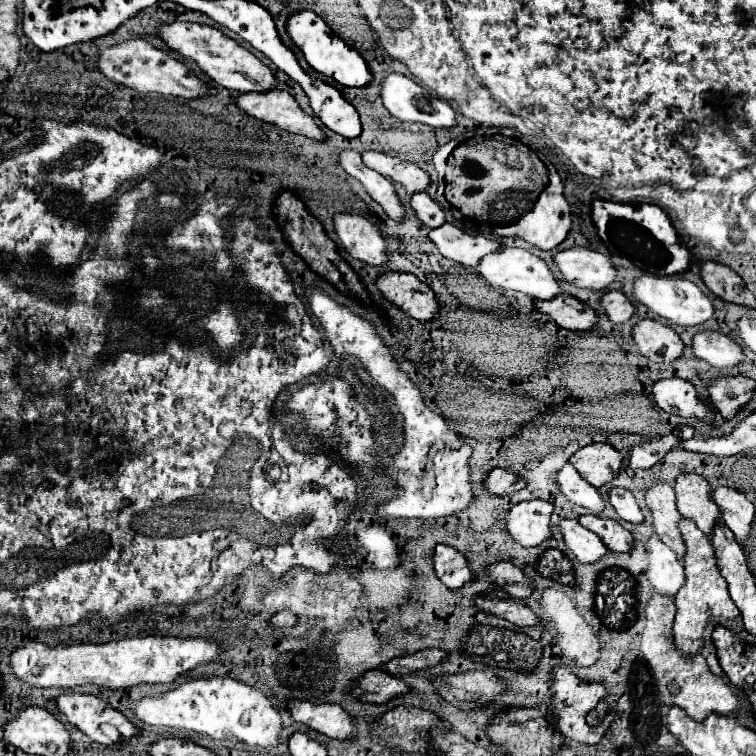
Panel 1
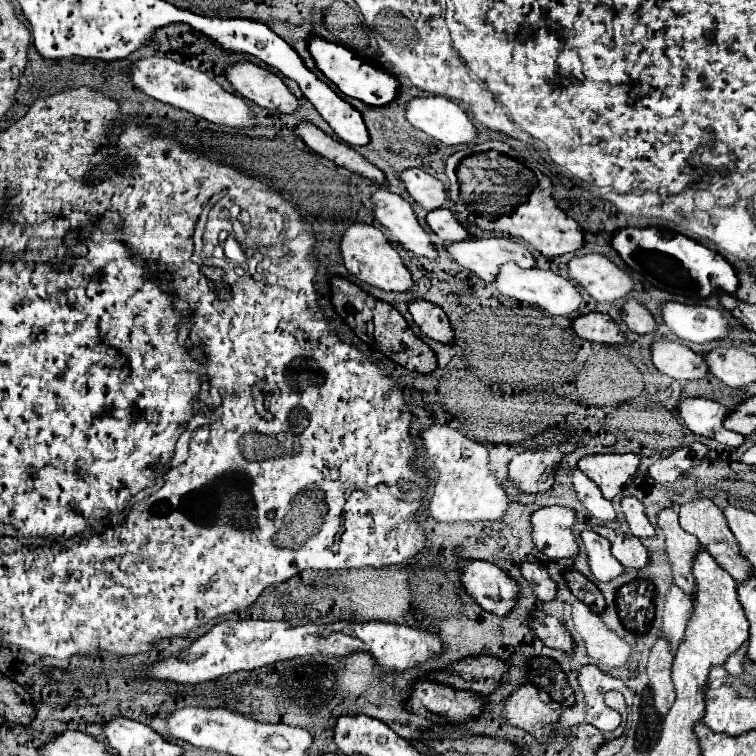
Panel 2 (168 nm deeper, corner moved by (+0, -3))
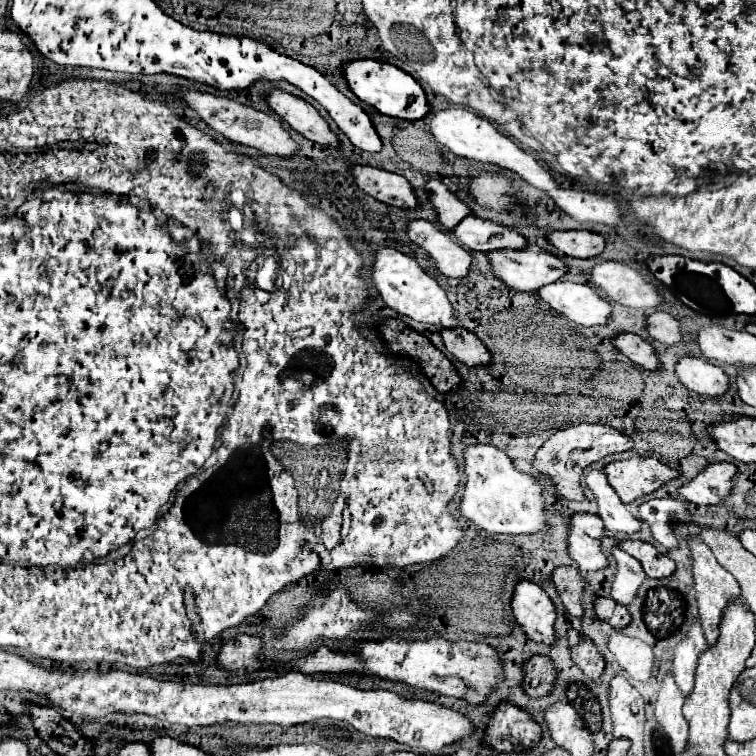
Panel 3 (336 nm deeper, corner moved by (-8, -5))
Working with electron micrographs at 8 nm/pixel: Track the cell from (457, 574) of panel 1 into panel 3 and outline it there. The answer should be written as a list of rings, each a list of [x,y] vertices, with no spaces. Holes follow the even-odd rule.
[[[521,580],[513,594],[513,614],[531,640],[555,644],[557,610],[541,586]]]

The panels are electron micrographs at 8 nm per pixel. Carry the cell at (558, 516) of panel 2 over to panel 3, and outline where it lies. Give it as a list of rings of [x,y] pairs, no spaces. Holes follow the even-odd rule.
[[[575,514],[569,518],[569,556],[581,568],[581,572],[601,570],[609,564],[601,552],[603,520],[597,514]]]

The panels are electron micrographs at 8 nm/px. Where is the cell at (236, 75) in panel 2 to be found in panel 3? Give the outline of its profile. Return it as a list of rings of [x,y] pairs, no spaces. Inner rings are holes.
[[[273,90],[267,96],[267,102],[295,132],[303,134],[307,140],[321,146],[339,148],[337,136],[331,132],[329,124],[309,102],[297,96],[291,96],[283,90]]]

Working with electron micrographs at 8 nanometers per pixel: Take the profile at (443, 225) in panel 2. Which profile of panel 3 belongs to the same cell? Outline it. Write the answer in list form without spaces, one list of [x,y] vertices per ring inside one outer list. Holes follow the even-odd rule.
[[[469,216],[453,228],[453,236],[459,244],[467,246],[475,252],[491,252],[491,250],[523,250],[529,246],[527,238],[515,228],[501,226],[491,220],[481,220],[477,216]]]

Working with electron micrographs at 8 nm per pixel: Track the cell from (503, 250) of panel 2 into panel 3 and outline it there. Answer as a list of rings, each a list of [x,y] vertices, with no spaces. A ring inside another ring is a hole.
[[[529,246],[527,250],[489,252],[495,274],[513,290],[535,292],[541,286],[561,280],[569,266],[555,254]]]

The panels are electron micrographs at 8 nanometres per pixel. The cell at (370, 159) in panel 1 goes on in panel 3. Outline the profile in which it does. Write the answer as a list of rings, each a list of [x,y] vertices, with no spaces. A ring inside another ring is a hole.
[[[431,178],[425,186],[431,202],[435,204],[435,210],[439,214],[439,224],[447,230],[453,230],[463,218],[471,216],[473,210],[461,202],[445,184],[441,184],[439,180]]]

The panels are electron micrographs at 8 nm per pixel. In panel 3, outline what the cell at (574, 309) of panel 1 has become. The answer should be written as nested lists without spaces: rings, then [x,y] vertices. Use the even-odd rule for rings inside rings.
[[[619,334],[615,340],[615,346],[639,368],[647,370],[647,372],[655,372],[661,368],[661,360],[657,358],[653,346],[643,340],[637,334]]]

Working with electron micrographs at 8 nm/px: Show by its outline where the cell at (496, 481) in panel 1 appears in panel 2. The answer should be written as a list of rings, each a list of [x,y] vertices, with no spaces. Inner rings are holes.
[[[575,442],[567,444],[551,444],[547,448],[539,448],[535,452],[519,454],[511,460],[507,478],[521,490],[521,492],[545,492],[553,486],[553,468],[561,460],[563,454],[575,450]]]

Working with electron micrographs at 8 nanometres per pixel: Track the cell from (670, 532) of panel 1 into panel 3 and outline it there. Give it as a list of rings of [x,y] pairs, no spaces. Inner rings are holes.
[[[689,538],[689,548],[693,554],[693,576],[695,576],[695,592],[697,592],[697,602],[699,602],[699,618],[701,618],[701,626],[703,626],[707,642],[709,646],[713,646],[719,638],[719,622],[723,618],[723,610],[729,604],[739,602],[743,598],[741,598],[741,590],[735,578],[723,566],[719,566],[719,562],[713,558],[713,552],[703,540]]]

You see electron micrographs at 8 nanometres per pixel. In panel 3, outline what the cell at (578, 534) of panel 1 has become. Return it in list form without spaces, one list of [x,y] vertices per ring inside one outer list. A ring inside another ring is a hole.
[[[615,546],[611,550],[611,554],[613,554],[615,562],[617,562],[617,574],[615,574],[611,598],[617,604],[627,606],[637,596],[637,590],[639,590],[639,586],[645,580],[645,572],[643,572],[641,564],[633,556],[629,556],[627,552],[623,552],[621,548]]]

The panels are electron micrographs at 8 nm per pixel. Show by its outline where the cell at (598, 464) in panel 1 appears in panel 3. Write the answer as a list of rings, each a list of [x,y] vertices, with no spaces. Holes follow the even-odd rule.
[[[631,458],[623,462],[611,462],[607,464],[605,474],[625,504],[659,490],[667,482],[681,476],[681,472],[671,470],[655,458]]]

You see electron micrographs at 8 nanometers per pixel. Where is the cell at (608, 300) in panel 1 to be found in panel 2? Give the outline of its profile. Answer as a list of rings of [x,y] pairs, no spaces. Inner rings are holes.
[[[629,298],[623,304],[623,308],[621,308],[621,320],[627,324],[627,328],[631,332],[637,332],[637,334],[645,334],[645,332],[653,332],[655,330],[655,320],[649,314],[649,310],[645,306],[641,306],[633,298]]]

